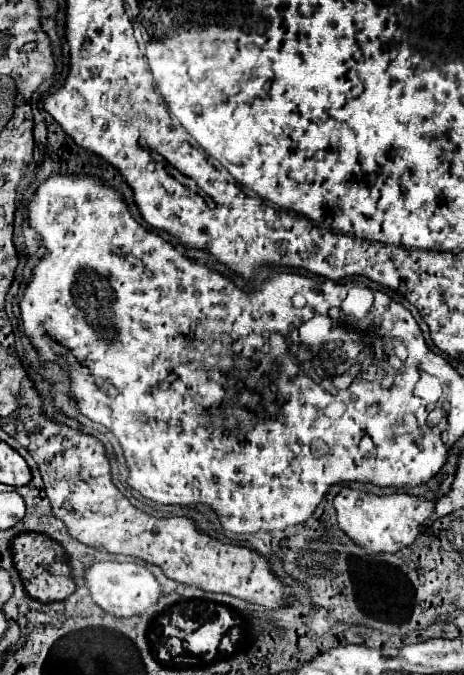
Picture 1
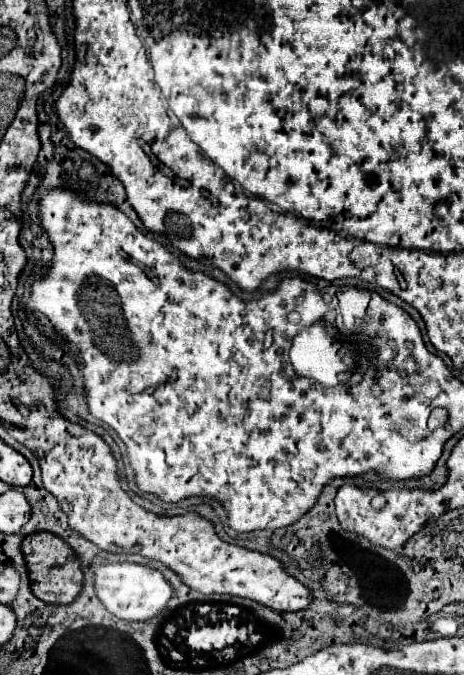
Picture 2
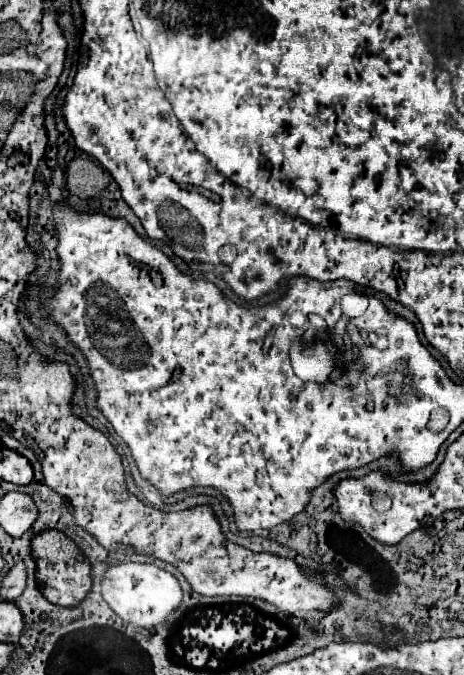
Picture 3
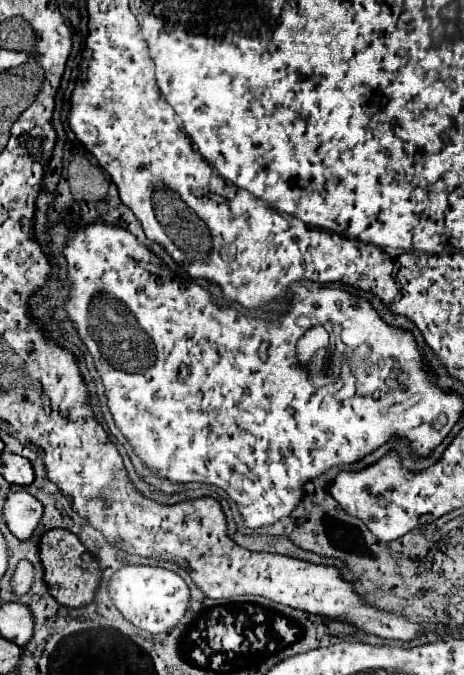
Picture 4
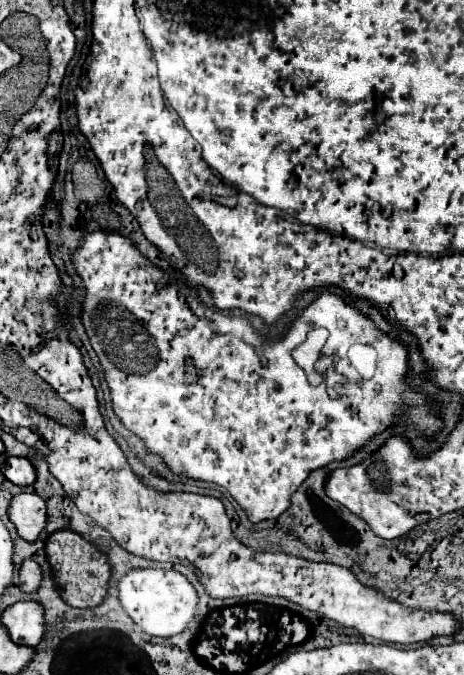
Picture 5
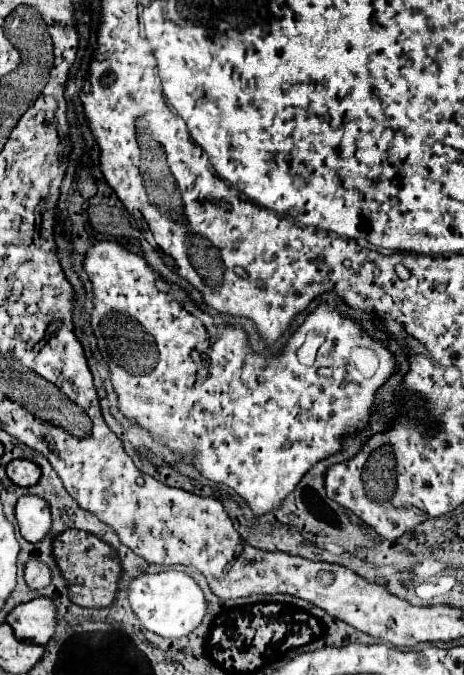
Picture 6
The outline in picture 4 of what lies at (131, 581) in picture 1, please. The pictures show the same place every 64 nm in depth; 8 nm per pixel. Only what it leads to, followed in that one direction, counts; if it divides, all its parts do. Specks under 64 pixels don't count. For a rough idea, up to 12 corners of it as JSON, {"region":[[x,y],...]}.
{"region":[[124,566],[108,584],[136,628],[166,634],[190,606],[172,570]]}

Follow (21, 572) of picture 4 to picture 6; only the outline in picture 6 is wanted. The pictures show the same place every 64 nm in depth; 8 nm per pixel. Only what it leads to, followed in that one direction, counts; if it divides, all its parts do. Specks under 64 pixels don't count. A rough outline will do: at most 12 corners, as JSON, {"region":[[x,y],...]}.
{"region":[[30,560],[24,578],[30,588],[52,584],[52,570],[42,560]]}

